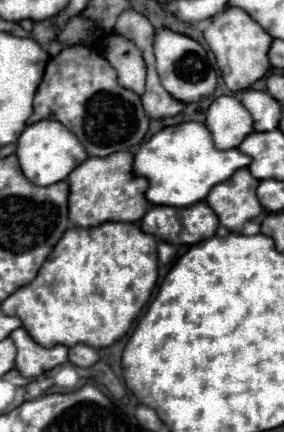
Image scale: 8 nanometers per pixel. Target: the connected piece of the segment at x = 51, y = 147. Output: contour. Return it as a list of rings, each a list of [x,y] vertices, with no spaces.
[[[40,120],[26,126],[18,138],[16,156],[20,160],[24,176],[28,176],[28,180],[32,180],[36,186],[48,186],[66,180],[72,168],[76,168],[82,160],[88,158],[80,140],[76,140],[76,136],[56,120]]]

